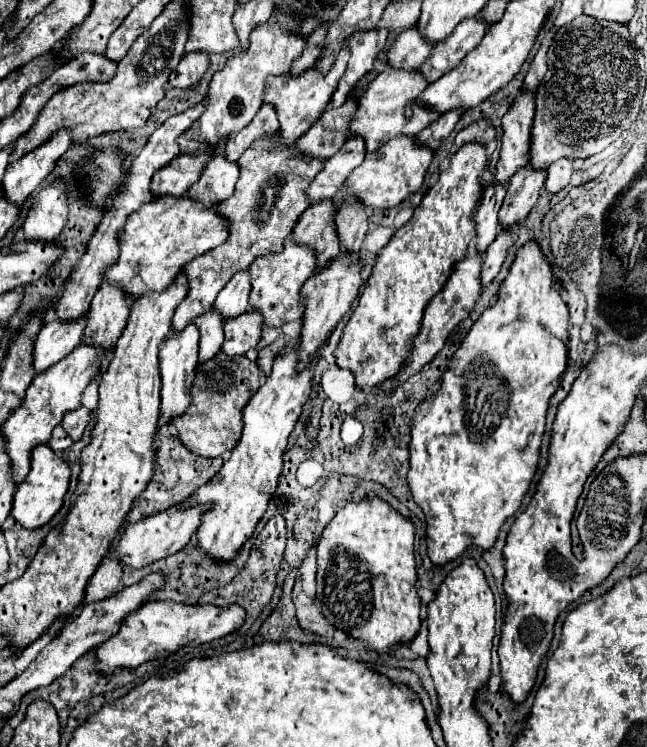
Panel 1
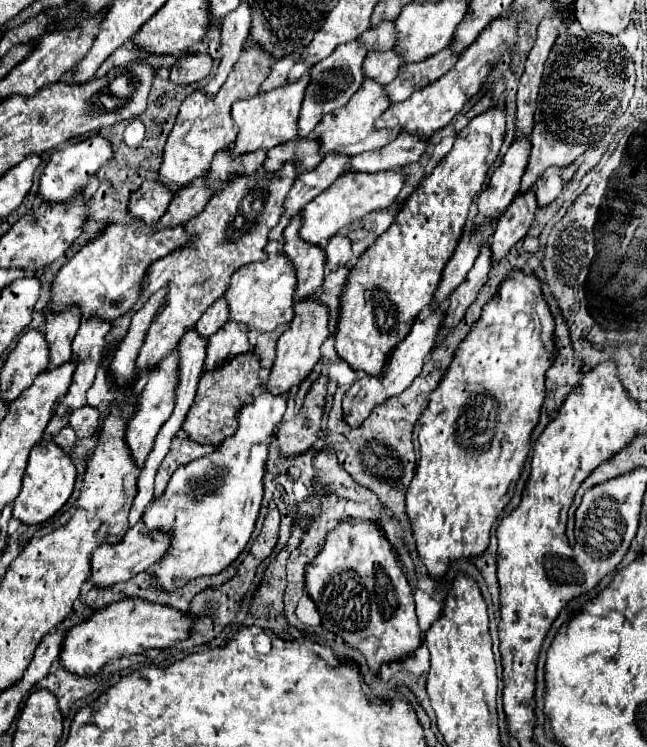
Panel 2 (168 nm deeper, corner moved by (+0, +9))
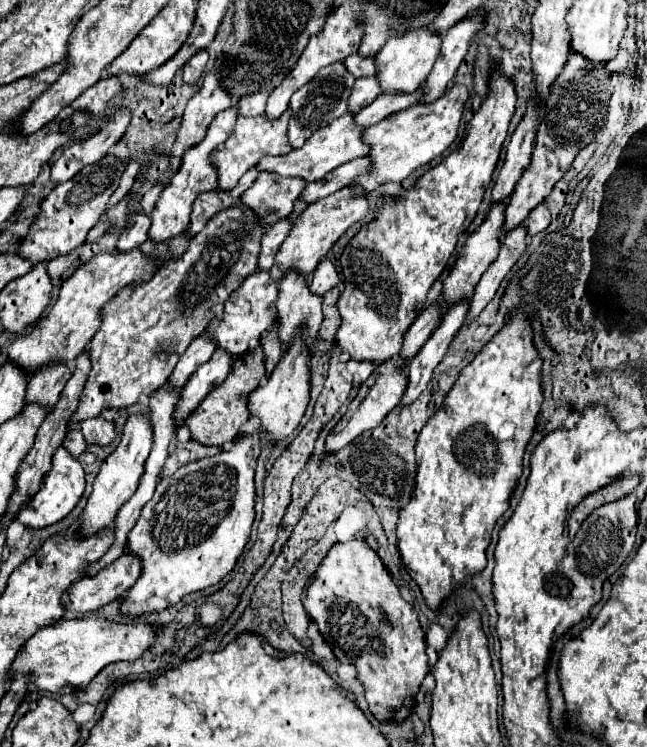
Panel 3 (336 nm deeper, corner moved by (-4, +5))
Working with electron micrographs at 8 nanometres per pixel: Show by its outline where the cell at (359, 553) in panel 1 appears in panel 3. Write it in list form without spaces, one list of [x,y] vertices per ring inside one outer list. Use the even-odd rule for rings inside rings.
[[[352,539],[346,543],[336,543],[320,567],[316,569],[314,577],[306,587],[304,607],[308,615],[318,623],[322,637],[332,647],[340,661],[354,663],[358,669],[358,679],[366,689],[366,701],[370,711],[380,719],[392,719],[392,713],[406,705],[408,695],[416,695],[422,679],[428,675],[428,657],[426,657],[426,643],[424,631],[418,623],[418,615],[410,603],[404,601],[400,595],[398,585],[394,583],[392,575],[386,571],[382,559],[376,551],[368,547],[364,539]]]

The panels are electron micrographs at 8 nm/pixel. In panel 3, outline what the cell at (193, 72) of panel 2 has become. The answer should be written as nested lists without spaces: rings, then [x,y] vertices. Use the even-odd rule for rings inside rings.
[[[202,49],[198,51],[184,67],[182,67],[182,77],[184,77],[184,83],[188,85],[194,85],[202,73],[204,73],[204,67],[206,67],[206,61],[208,61],[208,53]]]

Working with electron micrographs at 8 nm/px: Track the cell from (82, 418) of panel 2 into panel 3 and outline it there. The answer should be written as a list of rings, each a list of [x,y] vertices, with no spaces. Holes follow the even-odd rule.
[[[94,417],[94,419],[84,419],[82,421],[82,433],[88,445],[96,443],[96,445],[108,445],[114,439],[114,423],[106,421],[102,417]]]

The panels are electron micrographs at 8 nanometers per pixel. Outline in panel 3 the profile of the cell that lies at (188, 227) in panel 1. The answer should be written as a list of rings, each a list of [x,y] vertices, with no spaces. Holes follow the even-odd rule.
[[[140,249],[134,251],[112,251],[112,253],[98,253],[90,261],[82,263],[64,283],[58,295],[58,301],[52,305],[46,317],[42,317],[32,333],[18,337],[10,347],[8,355],[14,363],[22,365],[28,373],[38,371],[40,367],[60,361],[60,359],[74,359],[90,339],[96,335],[98,327],[102,325],[102,307],[114,299],[114,295],[130,283],[142,283],[158,271],[162,259],[150,259],[150,255],[142,253]]]

